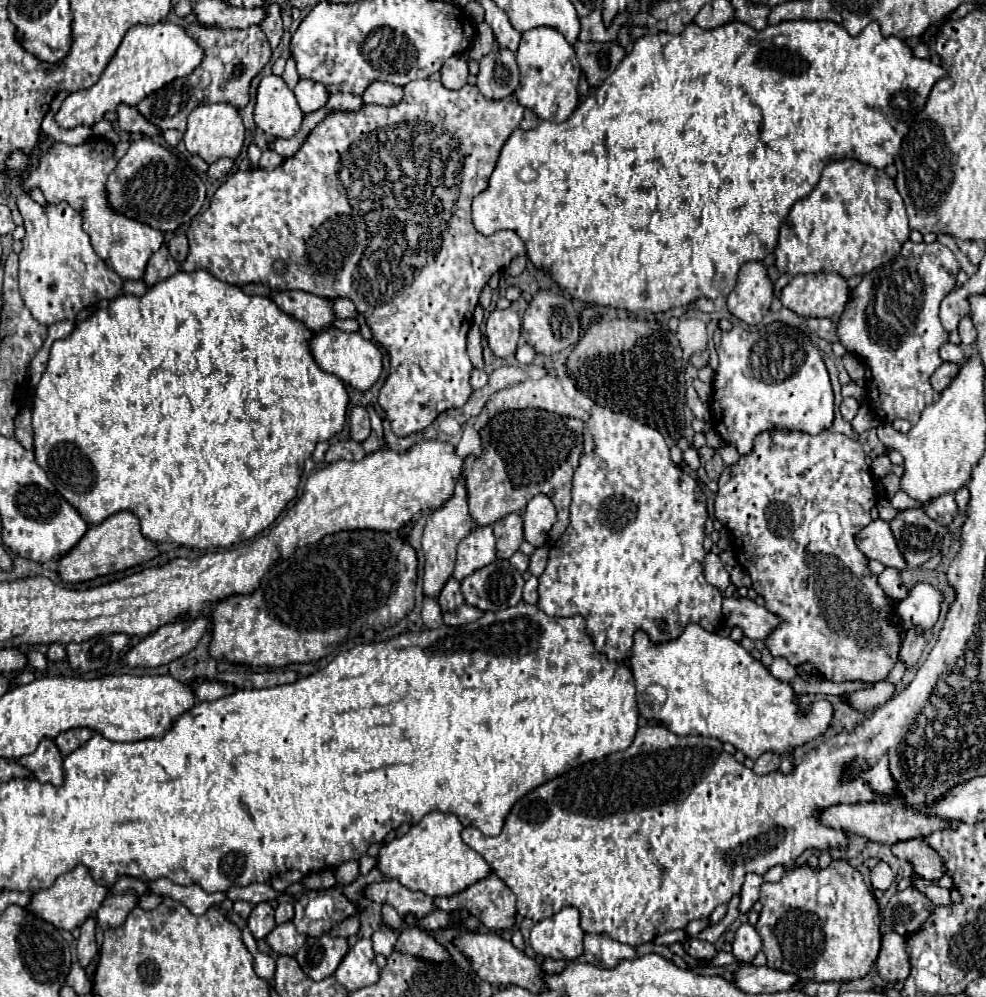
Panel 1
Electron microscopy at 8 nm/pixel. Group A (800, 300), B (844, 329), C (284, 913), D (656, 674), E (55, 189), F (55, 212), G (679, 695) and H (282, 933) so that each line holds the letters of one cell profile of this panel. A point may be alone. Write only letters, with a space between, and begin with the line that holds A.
A
B
C
D G
E
F
H

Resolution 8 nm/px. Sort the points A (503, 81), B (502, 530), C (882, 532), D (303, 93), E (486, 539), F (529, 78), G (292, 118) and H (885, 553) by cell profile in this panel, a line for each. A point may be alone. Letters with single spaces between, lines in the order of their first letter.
A
B
C H
D
E
F
G

